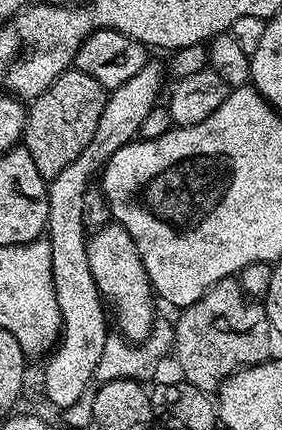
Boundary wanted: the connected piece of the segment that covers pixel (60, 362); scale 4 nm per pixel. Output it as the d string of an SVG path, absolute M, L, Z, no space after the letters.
M149 60L136 76L108 93L105 109L97 120L96 131L84 151L73 164L63 168L48 183L49 216L45 236L50 244L50 270L53 272L54 295L62 316L62 338L52 351L43 372L46 398L57 408L69 408L83 396L107 347L109 318L102 294L89 272L87 229L84 225L84 196L91 188L90 180L102 171L113 153L134 141L141 123L157 105L165 70L155 60Z

